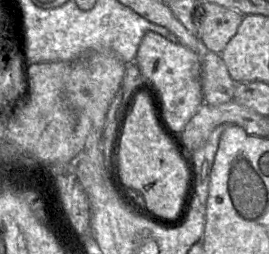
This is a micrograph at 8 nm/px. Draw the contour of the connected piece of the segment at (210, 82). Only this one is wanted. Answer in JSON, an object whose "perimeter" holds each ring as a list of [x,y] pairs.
{"perimeter":[[[207,51],[201,54],[204,102],[220,105],[233,101],[236,84],[220,54]]]}

